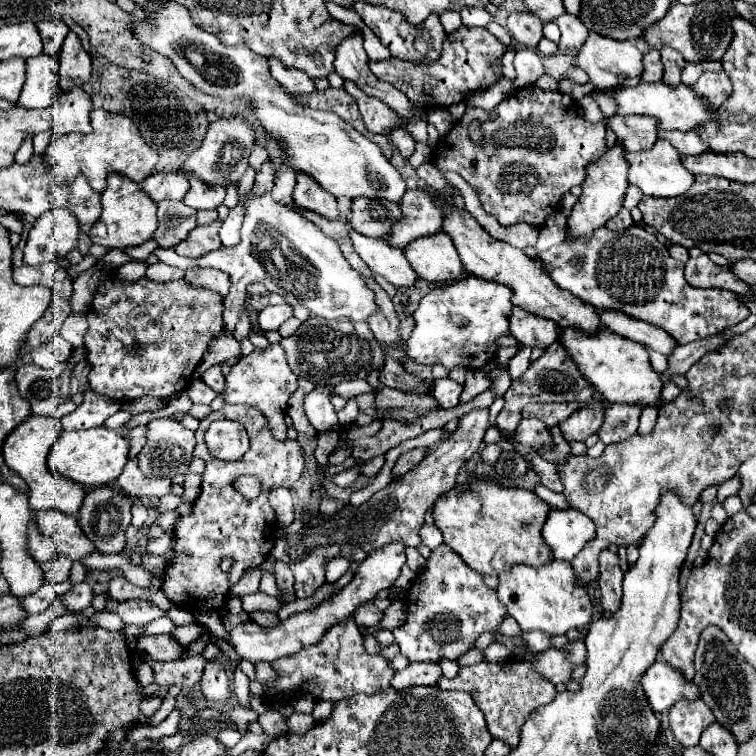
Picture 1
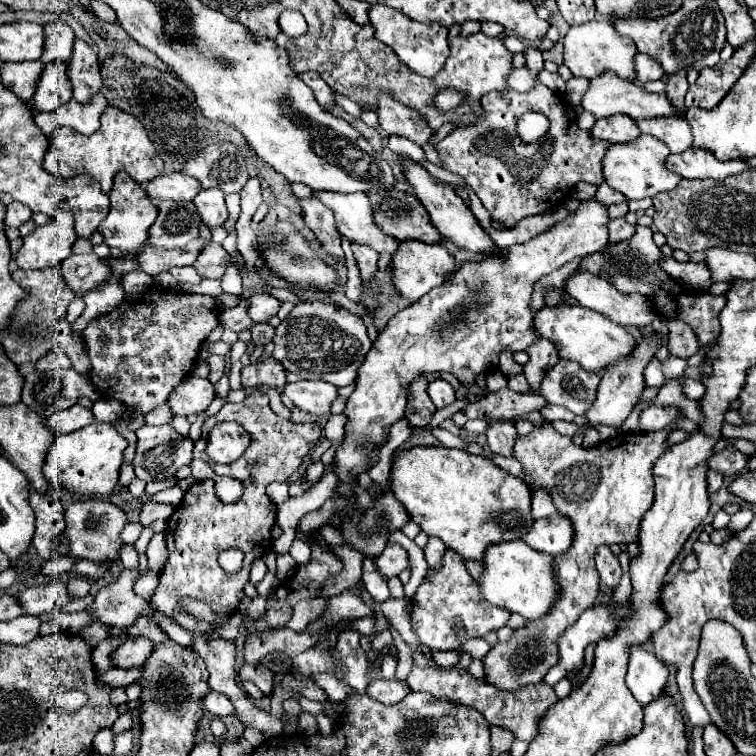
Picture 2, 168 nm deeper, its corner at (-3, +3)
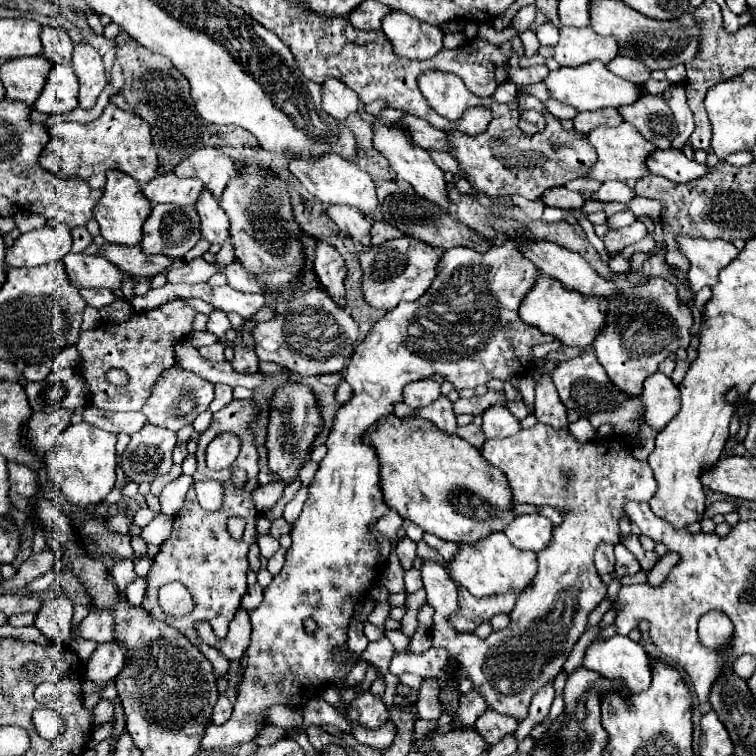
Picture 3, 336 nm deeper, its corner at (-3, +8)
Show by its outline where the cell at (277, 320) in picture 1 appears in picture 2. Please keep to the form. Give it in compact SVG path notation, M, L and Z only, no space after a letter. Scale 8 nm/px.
M256 293L256 295L252 295L248 299L248 317L254 323L264 323L272 315L276 315L278 307L280 307L280 301L274 299L272 295L268 295L268 293Z

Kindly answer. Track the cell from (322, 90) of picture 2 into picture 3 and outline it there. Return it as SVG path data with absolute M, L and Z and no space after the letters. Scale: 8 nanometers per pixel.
M328 78L322 84L322 108L336 120L344 122L350 112L360 108L360 98L348 86L336 78Z

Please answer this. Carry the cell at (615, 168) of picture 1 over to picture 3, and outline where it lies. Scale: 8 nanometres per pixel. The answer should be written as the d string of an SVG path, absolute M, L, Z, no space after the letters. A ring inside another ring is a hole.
M506 238L498 244L492 244L490 250L484 254L470 248L446 250L442 254L438 276L432 282L432 288L420 300L400 302L380 322L376 322L368 336L356 346L344 374L344 380L352 386L354 394L336 412L330 436L326 440L328 454L320 462L320 468L312 484L308 486L308 500L290 534L292 546L286 554L286 564L274 576L270 586L264 588L262 604L248 612L252 622L252 640L246 650L244 680L238 684L238 700L228 722L220 726L208 724L202 738L204 750L226 752L232 748L228 744L238 746L242 742L254 740L258 736L258 730L264 726L258 716L266 708L274 704L302 706L308 698L314 696L314 692L330 684L334 678L344 678L350 672L352 664L336 664L332 660L332 650L336 646L346 646L346 628L348 618L352 616L352 608L360 598L360 592L364 596L372 588L374 578L378 580L378 542L368 532L368 526L376 524L376 520L388 510L382 498L376 448L364 442L368 428L376 424L384 414L394 414L394 406L398 402L404 402L406 384L412 384L416 380L440 374L442 378L450 380L456 390L474 390L476 386L486 384L492 378L508 380L512 372L522 376L532 368L534 358L530 356L530 348L554 338L544 336L538 328L524 324L518 316L520 302L538 278L536 264L532 264L520 252L520 248L526 248L530 244L532 240L528 238ZM308 616L312 616L318 624L314 634L308 634L304 630L304 620Z

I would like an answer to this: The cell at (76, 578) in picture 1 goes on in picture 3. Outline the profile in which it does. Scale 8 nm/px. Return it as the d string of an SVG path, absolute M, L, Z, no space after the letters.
M58 596L56 600L50 600L44 604L44 608L38 612L36 626L42 634L52 638L58 644L70 642L70 620L72 620L74 604L68 596Z

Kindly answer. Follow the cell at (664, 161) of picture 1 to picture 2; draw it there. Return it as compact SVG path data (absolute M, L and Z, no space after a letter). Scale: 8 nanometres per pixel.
M640 135L630 143L612 143L606 149L606 155L602 159L602 173L606 183L612 189L620 191L626 199L654 197L656 193L668 193L680 183L680 177L664 169L664 161L668 155L670 155L670 149L662 141L654 141L654 137Z

